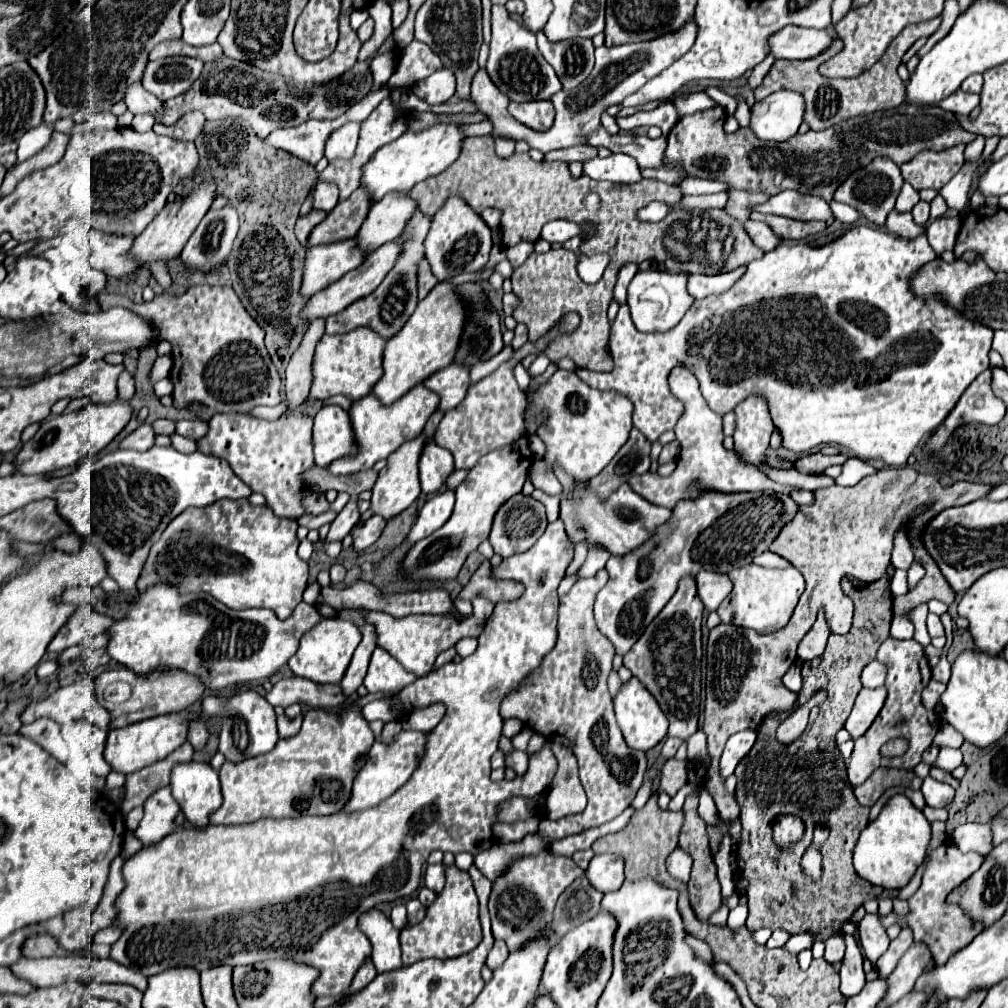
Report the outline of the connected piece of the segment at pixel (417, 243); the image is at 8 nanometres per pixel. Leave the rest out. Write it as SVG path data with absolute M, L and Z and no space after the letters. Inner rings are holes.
M416 208L414 216L408 220L408 226L404 226L400 234L402 252L400 252L400 258L396 260L396 266L384 276L384 280L372 294L352 302L340 314L330 316L326 320L328 334L344 334L360 326L370 326L382 338L390 338L406 324L406 320L410 318L410 314L418 304L418 262L424 260L424 238L428 234L428 228L430 228L430 218L424 218L424 214L420 214L420 210Z

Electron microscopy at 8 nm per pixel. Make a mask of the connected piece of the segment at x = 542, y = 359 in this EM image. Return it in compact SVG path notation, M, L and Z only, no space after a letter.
M539 355L536 360L531 364L530 368L528 369L528 372L531 376L537 377L543 374L551 361L548 357L545 355Z

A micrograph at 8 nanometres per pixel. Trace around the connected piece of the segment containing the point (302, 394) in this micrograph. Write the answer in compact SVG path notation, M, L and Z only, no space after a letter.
M322 318L312 320L300 348L294 352L286 368L286 402L288 402L286 414L296 412L310 392L312 356L314 356L316 342L320 340L322 334L324 334L324 320Z

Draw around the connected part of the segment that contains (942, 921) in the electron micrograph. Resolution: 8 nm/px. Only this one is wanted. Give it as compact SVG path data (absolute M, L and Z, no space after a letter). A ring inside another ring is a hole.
M946 842L944 846L940 846L934 854L932 860L922 876L922 884L918 888L918 892L908 900L910 902L910 912L906 914L906 924L908 928L912 928L914 932L914 940L924 940L928 942L936 964L944 964L950 954L954 954L956 950L964 948L966 944L972 942L972 938L984 928L976 922L972 922L972 918L968 918L960 906L956 904L946 904L946 896L966 878L970 878L982 864L982 856L980 854L964 854L960 852L952 842Z

